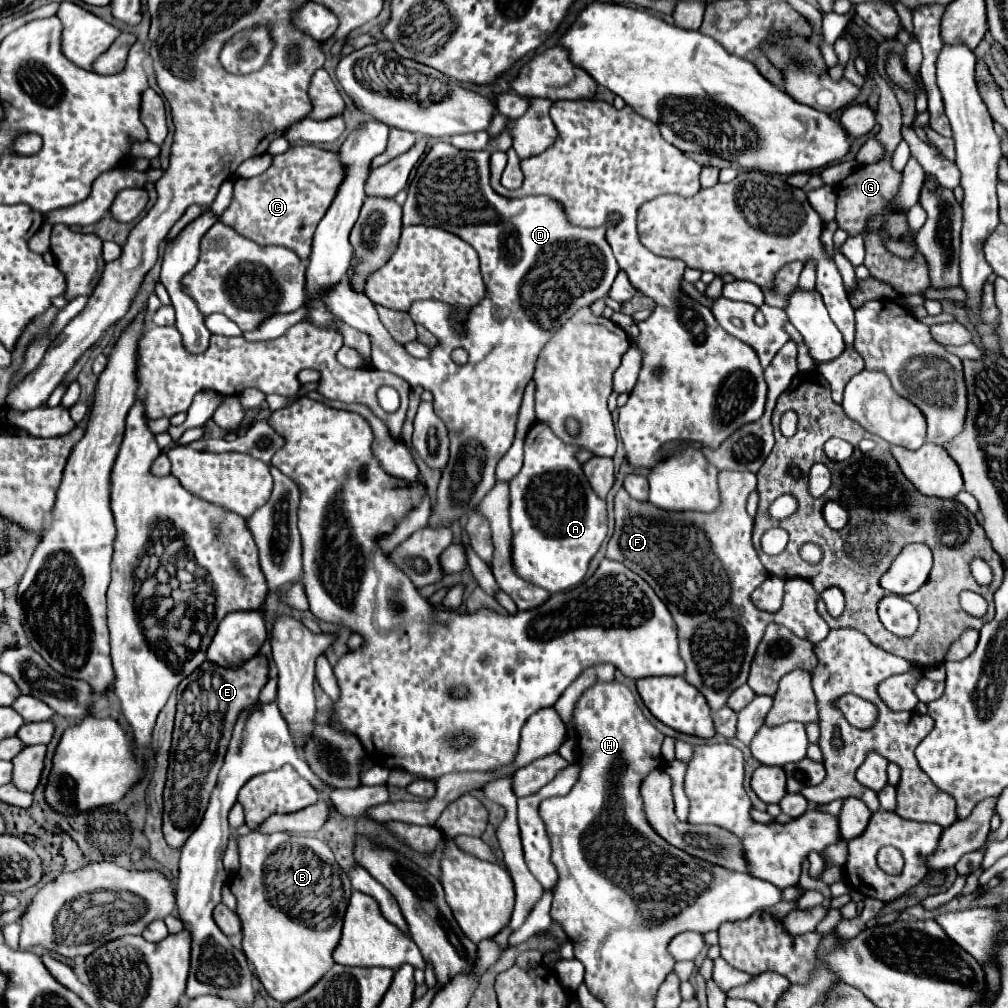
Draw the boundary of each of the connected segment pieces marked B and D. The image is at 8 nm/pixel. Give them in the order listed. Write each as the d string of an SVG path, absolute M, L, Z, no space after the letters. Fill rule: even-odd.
M248 833L240 837L240 871L230 881L238 905L236 915L242 923L242 949L246 959L254 965L256 975L270 997L284 1003L306 993L332 965L332 951L340 941L342 919L350 901L348 873L338 865L330 847L312 837L298 837L290 833Z
M448 141L436 143L428 155L418 163L416 175L408 187L408 199L402 205L402 225L430 225L446 229L466 243L470 243L480 255L482 279L486 283L486 295L480 305L476 305L466 321L466 335L460 337L448 323L448 305L438 301L416 301L410 315L416 323L424 325L432 335L438 337L438 347L432 349L428 359L416 359L396 343L384 329L372 301L366 295L356 293L348 281L332 285L332 289L320 293L326 309L342 319L346 325L364 331L372 341L372 365L380 371L390 371L412 387L422 387L434 395L434 411L446 423L450 433L450 461L442 473L438 485L438 501L432 509L428 525L446 527L458 521L464 513L474 509L474 505L496 485L494 469L502 455L510 449L516 433L516 419L522 403L526 385L532 381L534 365L542 347L552 339L552 335L570 319L580 307L592 305L596 299L606 297L614 277L618 275L618 263L612 255L610 245L604 239L604 229L580 229L568 225L564 211L548 197L524 197L506 199L496 195L490 187L488 171L490 151L460 151ZM454 349L466 349L468 363L456 365L450 357Z

